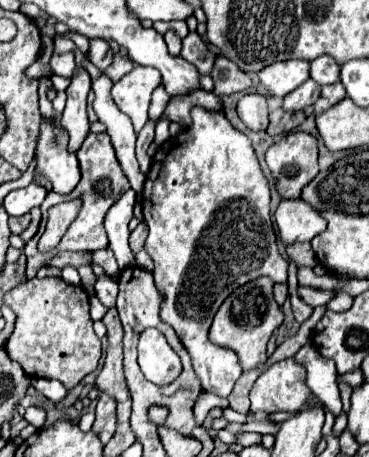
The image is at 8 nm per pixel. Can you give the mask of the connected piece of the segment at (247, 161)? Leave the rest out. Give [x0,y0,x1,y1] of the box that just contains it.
[142,108,288,396]

